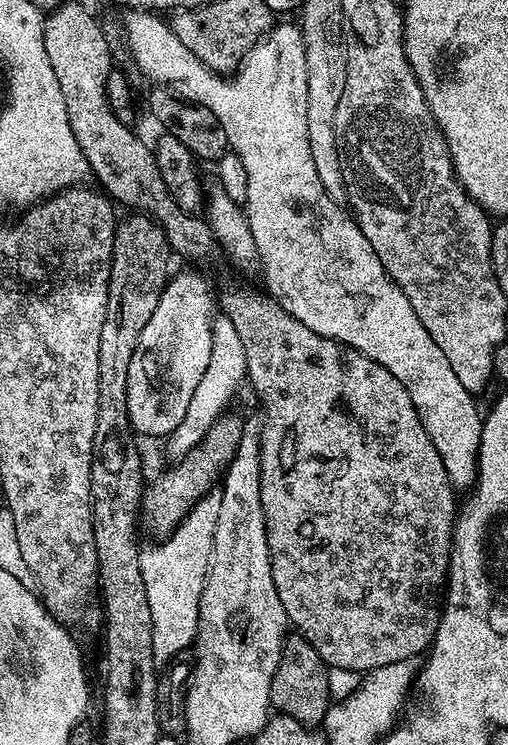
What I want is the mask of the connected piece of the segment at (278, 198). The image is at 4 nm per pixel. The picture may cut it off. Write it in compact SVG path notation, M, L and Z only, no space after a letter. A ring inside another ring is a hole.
M132 10L125 16L128 17L124 20L124 36L128 39L132 60L140 67L141 74L149 76L153 80L151 82L153 85L167 86L179 93L183 99L210 110L210 114L214 114L214 118L218 118L218 122L222 122L222 130L226 130L229 149L238 158L242 158L242 166L246 166L248 175L246 211L250 222L250 234L254 234L254 246L258 246L260 268L262 273L264 272L265 282L268 283L266 285L268 295L278 302L278 306L282 306L282 310L286 310L286 314L298 318L298 322L302 322L302 326L310 326L310 330L314 330L314 334L322 334L326 338L335 340L337 344L347 346L351 351L360 352L366 358L378 362L378 366L386 366L386 370L390 370L390 374L394 374L394 378L398 378L398 382L402 382L402 386L406 386L406 394L410 394L410 402L414 402L414 410L418 410L418 418L422 422L422 426L426 426L426 434L430 434L430 442L434 442L434 450L438 450L438 454L442 458L442 466L446 466L446 474L452 479L453 485L457 489L471 489L476 482L478 453L484 425L482 412L476 409L476 404L472 401L475 400L473 393L468 392L466 386L462 386L462 382L458 382L458 374L454 374L454 369L450 367L446 354L442 354L442 350L438 350L438 345L434 343L434 338L430 338L430 334L426 334L426 326L422 326L422 322L418 322L418 314L414 314L414 306L410 306L406 294L402 294L402 290L392 281L390 274L386 274L386 266L382 266L378 254L374 254L374 246L370 246L370 242L366 242L366 234L362 234L355 219L341 205L334 203L330 194L324 192L322 182L318 182L318 170L314 170L314 158L310 158L310 138L306 138L306 46L304 45L304 33L301 31L299 23L277 23L272 31L267 33L260 43L248 53L238 71L227 76L210 71L193 52L186 50L186 46L182 46L182 42L178 42L178 34L174 34L171 25L155 11Z

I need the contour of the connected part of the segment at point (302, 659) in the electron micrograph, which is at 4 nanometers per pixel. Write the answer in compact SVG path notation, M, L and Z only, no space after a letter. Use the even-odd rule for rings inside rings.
M292 634L285 639L280 651L278 670L270 682L270 702L272 708L281 716L289 716L309 726L320 726L324 723L330 701L333 699L332 684L328 681L330 669L320 659L318 650L302 635Z

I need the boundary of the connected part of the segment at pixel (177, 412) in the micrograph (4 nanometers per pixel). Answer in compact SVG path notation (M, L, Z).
M180 272L169 279L146 330L142 330L142 338L138 338L138 346L134 346L130 375L126 377L126 406L132 427L141 437L167 437L186 418L186 406L190 406L194 390L205 383L204 375L210 368L212 322L217 308L212 284L202 273Z

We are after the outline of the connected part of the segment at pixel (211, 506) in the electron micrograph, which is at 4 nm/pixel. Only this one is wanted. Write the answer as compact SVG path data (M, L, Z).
M209 494L196 501L196 505L188 511L188 517L153 548L145 547L140 553L140 569L142 582L146 582L146 602L150 602L150 618L154 622L154 654L157 661L172 662L183 648L191 649L198 630L198 610L204 589L204 579L208 573L210 550L214 546L214 530L218 526L219 495Z

